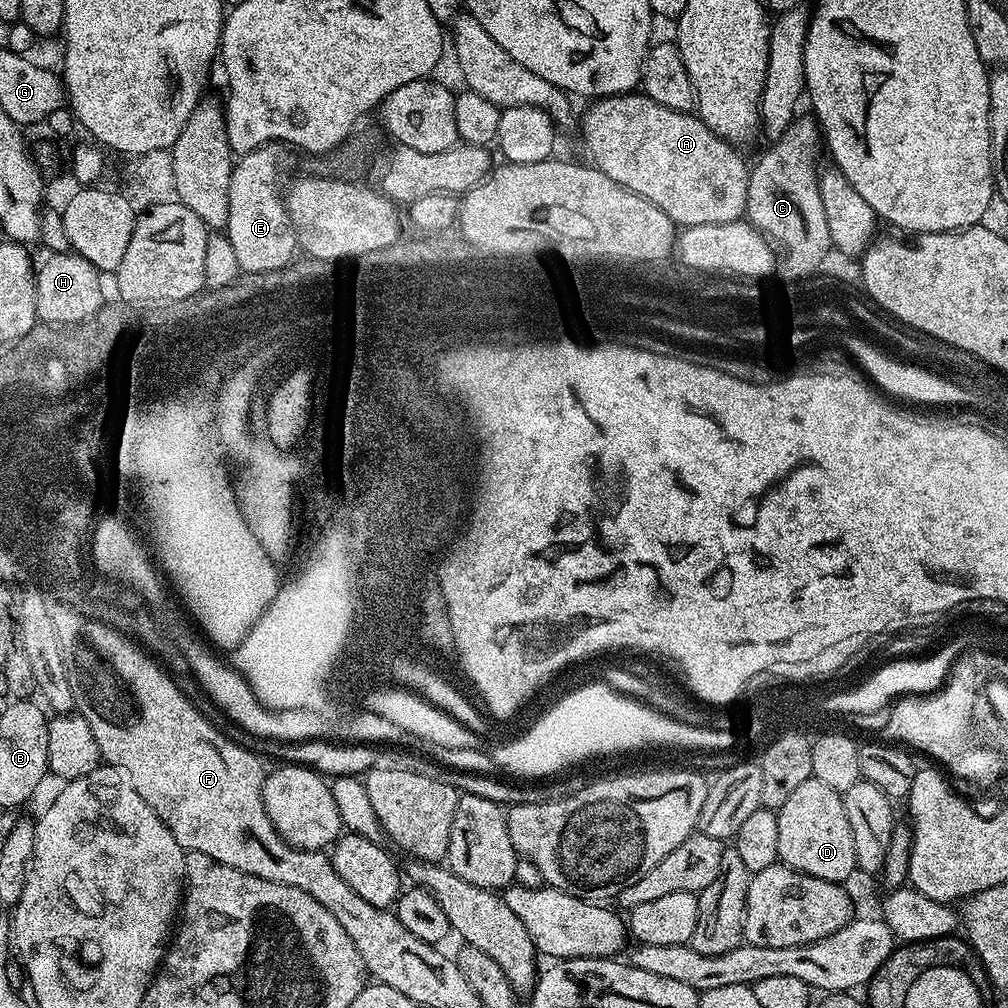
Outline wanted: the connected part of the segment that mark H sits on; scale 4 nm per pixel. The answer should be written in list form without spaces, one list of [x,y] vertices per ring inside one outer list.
[[[63,250],[39,261],[35,269],[36,289],[34,306],[37,321],[42,323],[78,323],[81,318],[91,314],[106,303],[104,288],[100,285],[102,274],[86,258],[76,252]]]

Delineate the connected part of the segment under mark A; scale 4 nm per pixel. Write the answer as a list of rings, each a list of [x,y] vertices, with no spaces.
[[[636,90],[621,96],[601,96],[589,104],[592,105],[584,116],[584,140],[592,155],[591,163],[607,178],[648,199],[684,228],[734,222],[745,215],[749,165],[744,165],[743,158],[736,153],[739,151],[714,135],[699,115],[658,106],[658,102]]]

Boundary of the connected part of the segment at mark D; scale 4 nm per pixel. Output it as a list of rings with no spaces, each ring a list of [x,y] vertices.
[[[815,778],[802,782],[786,802],[776,812],[778,818],[778,860],[788,868],[798,870],[802,874],[810,874],[814,878],[822,878],[835,884],[847,881],[851,872],[857,871],[856,851],[854,850],[854,834],[850,834],[850,818],[846,818],[846,806],[843,795],[830,786],[818,782]]]

